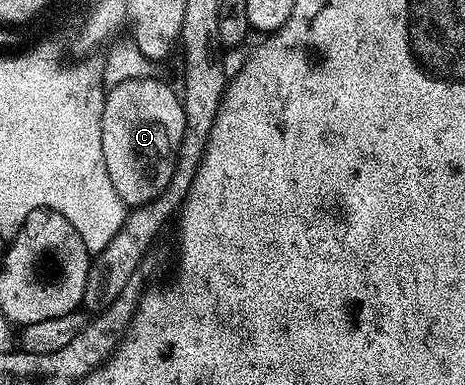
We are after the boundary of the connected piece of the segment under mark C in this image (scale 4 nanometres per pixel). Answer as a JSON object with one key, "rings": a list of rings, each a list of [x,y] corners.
{"rings":[[[159,76],[146,78],[127,78],[109,88],[104,94],[104,110],[102,111],[102,155],[106,159],[106,171],[110,171],[110,183],[114,183],[114,191],[129,206],[142,207],[147,201],[153,201],[170,183],[170,175],[174,175],[176,152],[182,143],[182,131],[186,127],[184,103],[179,92],[176,93]]]}

